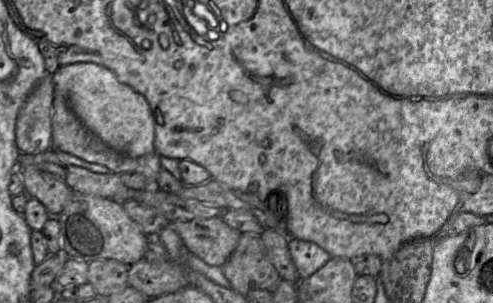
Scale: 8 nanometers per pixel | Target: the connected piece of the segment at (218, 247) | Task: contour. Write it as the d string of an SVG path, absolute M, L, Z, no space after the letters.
M218 216L177 220L170 225L180 235L186 250L211 266L222 267L227 262L242 234Z

